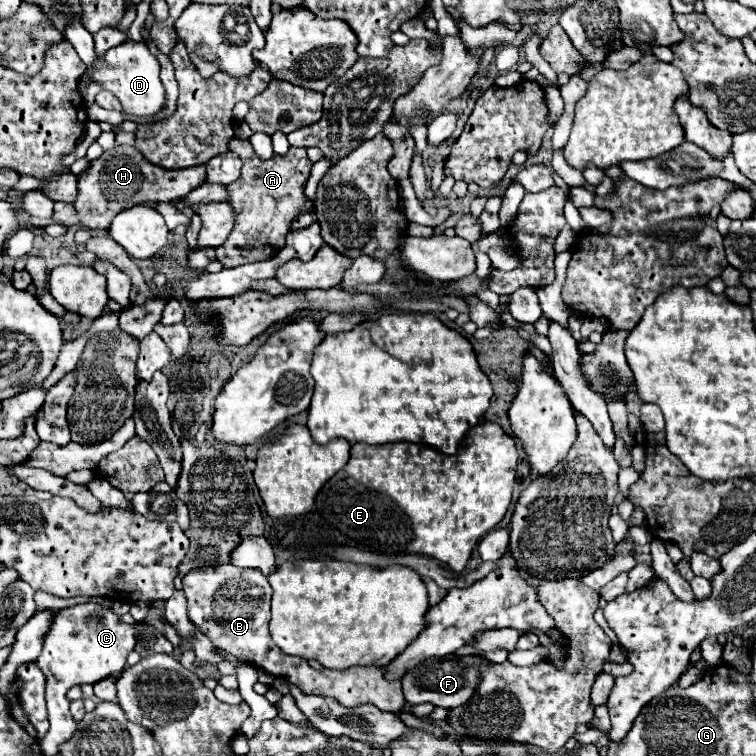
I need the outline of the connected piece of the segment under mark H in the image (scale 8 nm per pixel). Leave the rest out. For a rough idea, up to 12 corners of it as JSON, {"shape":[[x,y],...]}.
{"shape":[[130,146],[78,176],[80,224],[106,230],[132,204],[178,202],[204,168],[164,170]]}

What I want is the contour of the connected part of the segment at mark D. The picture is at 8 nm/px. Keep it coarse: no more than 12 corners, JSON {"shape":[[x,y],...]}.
{"shape":[[126,40],[94,62],[92,82],[124,112],[152,116],[164,104],[160,62]]}

